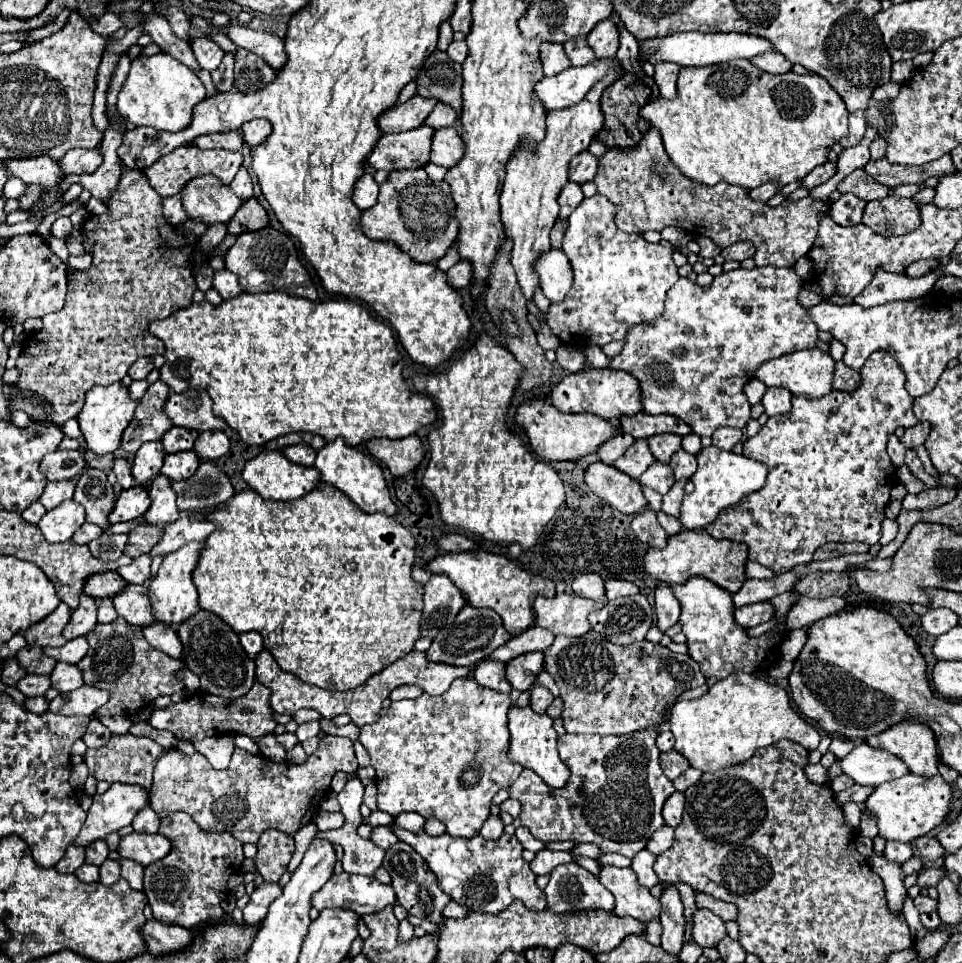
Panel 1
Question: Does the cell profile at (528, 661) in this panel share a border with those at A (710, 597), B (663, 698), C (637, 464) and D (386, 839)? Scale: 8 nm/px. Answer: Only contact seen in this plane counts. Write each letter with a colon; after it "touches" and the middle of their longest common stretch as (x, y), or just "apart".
A: apart
B: touches (543, 659)
C: apart
D: apart

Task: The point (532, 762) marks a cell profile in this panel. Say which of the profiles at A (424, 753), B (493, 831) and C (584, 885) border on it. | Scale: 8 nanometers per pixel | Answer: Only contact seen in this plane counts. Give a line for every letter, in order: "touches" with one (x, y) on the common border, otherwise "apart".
A: touches (509, 740)
B: apart
C: apart

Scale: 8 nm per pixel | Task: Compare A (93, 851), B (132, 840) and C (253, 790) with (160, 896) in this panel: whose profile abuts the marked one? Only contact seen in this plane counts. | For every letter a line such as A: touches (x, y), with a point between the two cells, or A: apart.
A: apart
B: touches (166, 854)
C: touches (200, 827)

